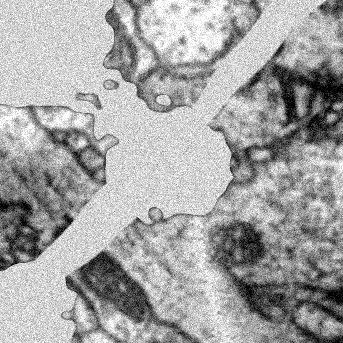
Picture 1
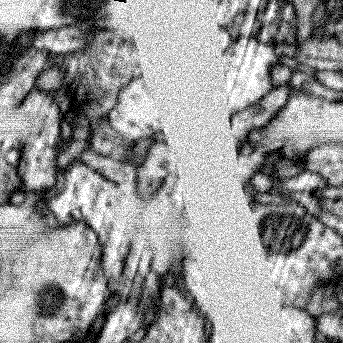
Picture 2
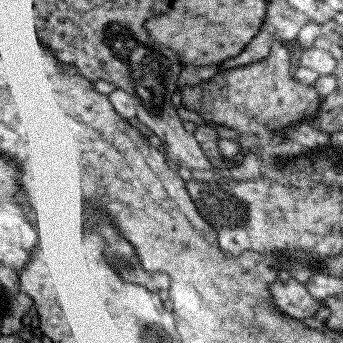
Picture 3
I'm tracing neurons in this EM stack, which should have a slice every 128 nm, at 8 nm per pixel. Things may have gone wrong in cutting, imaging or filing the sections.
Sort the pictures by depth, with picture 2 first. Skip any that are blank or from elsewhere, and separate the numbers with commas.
2, 3, 1

